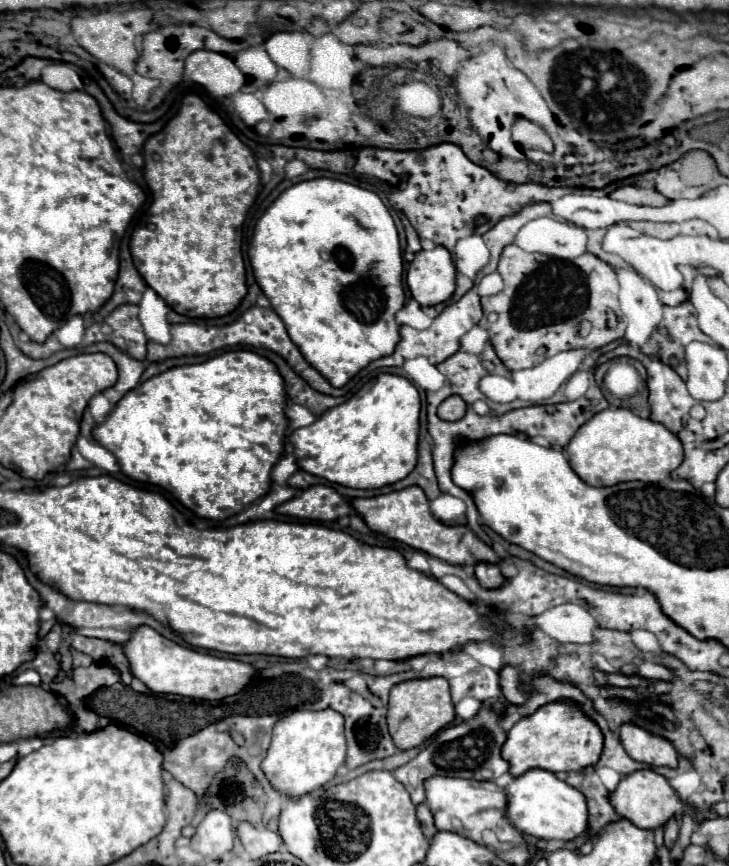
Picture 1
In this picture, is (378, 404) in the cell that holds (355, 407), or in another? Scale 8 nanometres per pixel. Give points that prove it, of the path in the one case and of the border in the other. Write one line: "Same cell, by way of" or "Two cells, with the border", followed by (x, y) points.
Same cell, by way of (374, 409)

